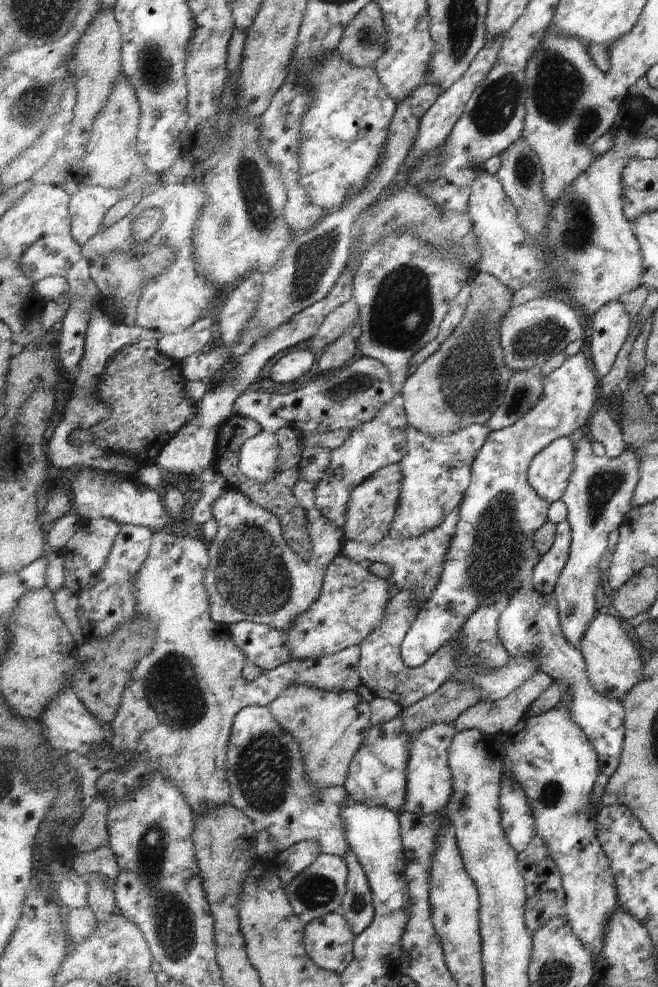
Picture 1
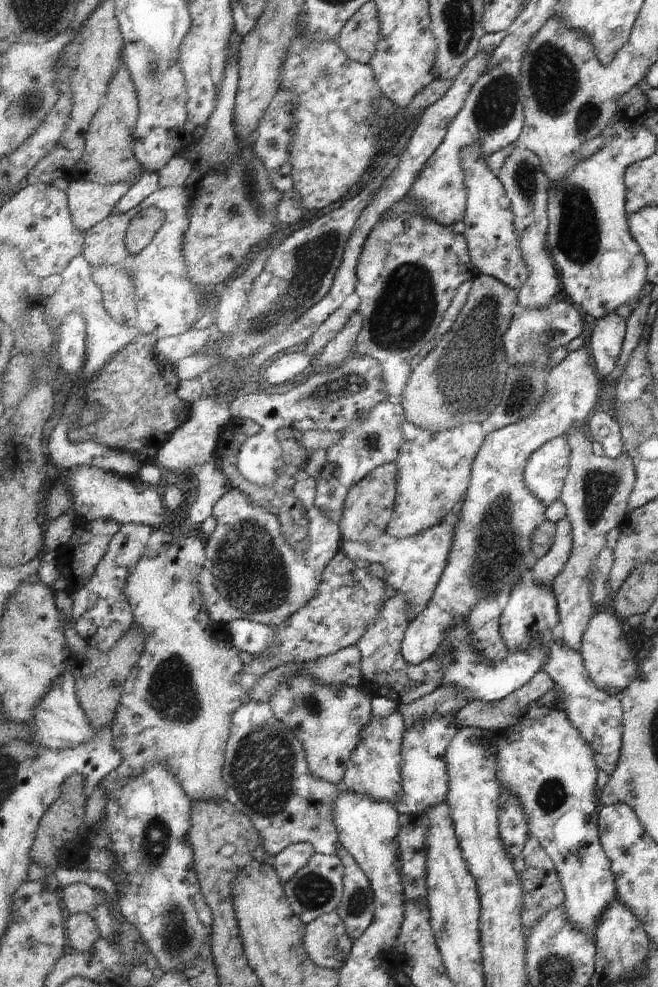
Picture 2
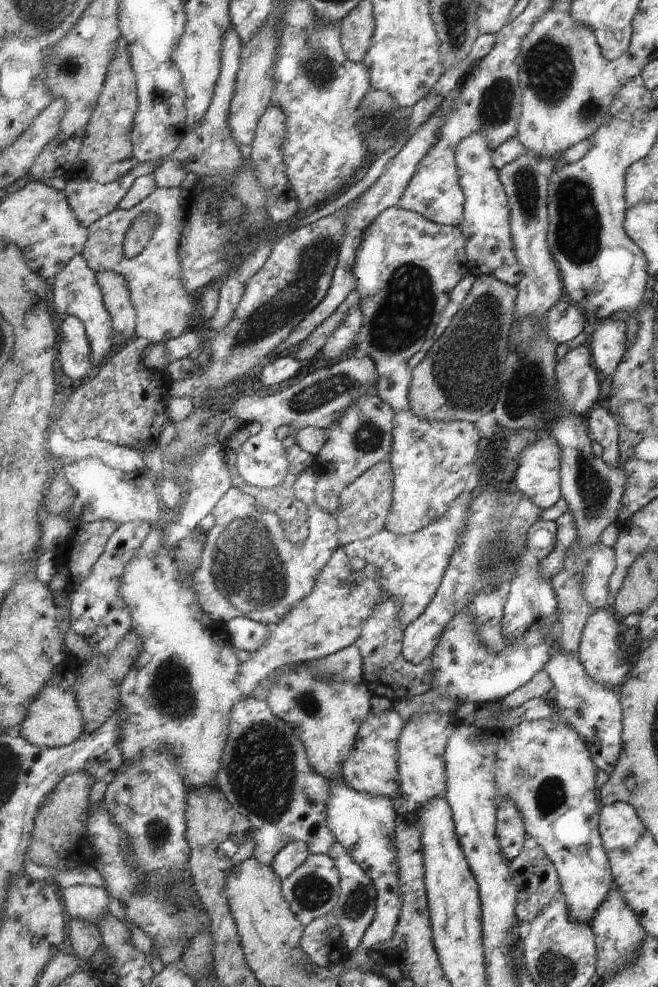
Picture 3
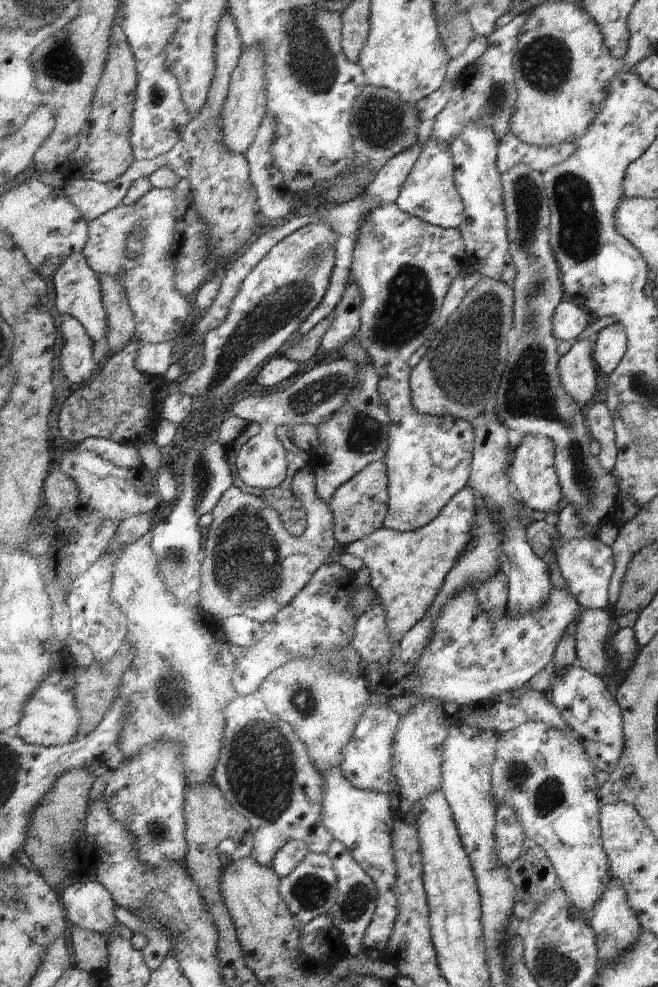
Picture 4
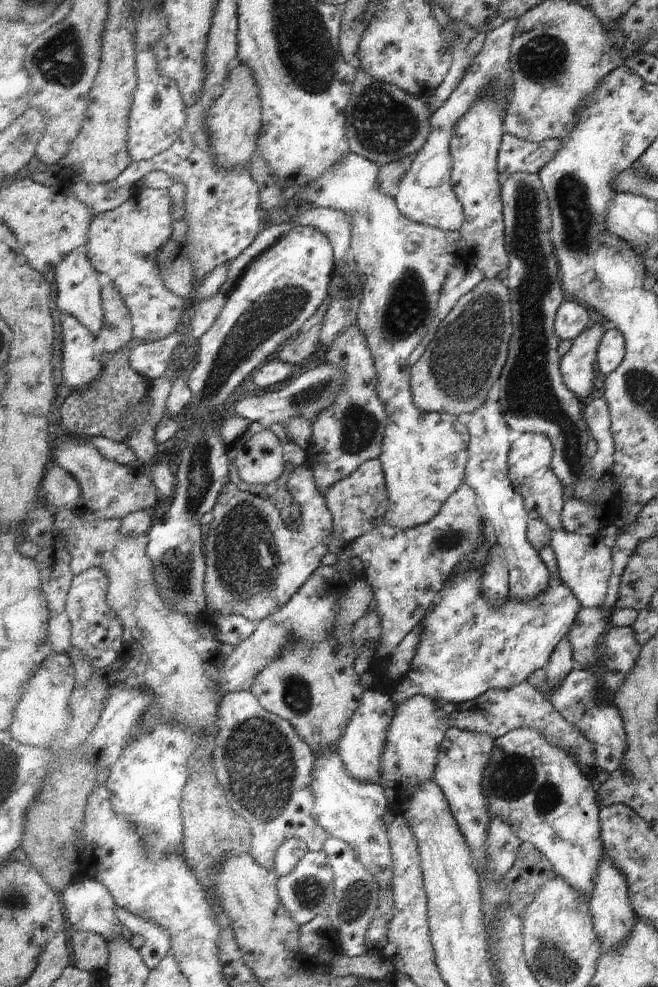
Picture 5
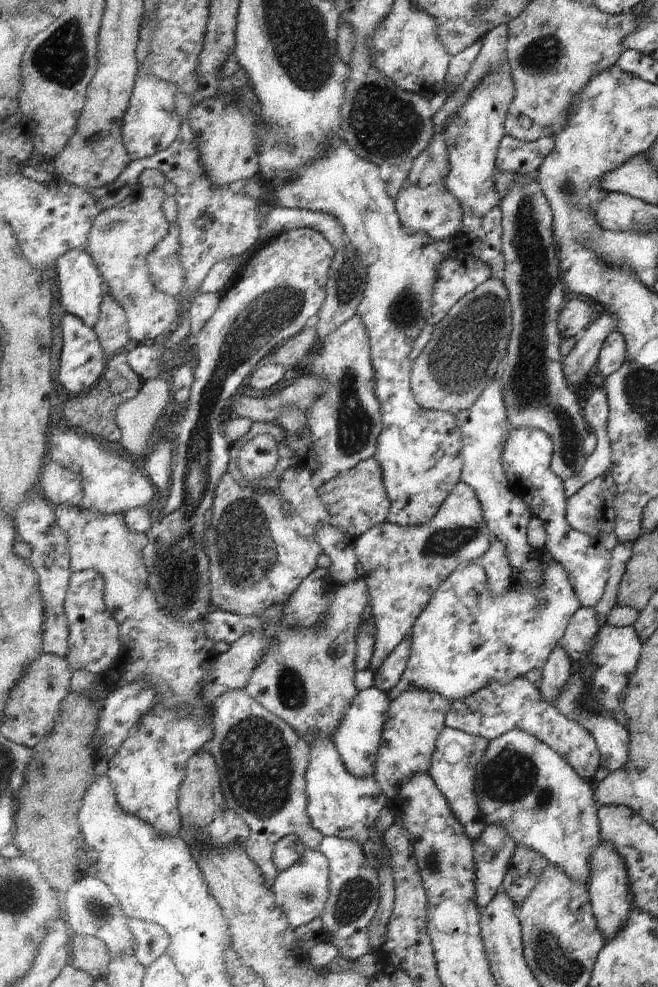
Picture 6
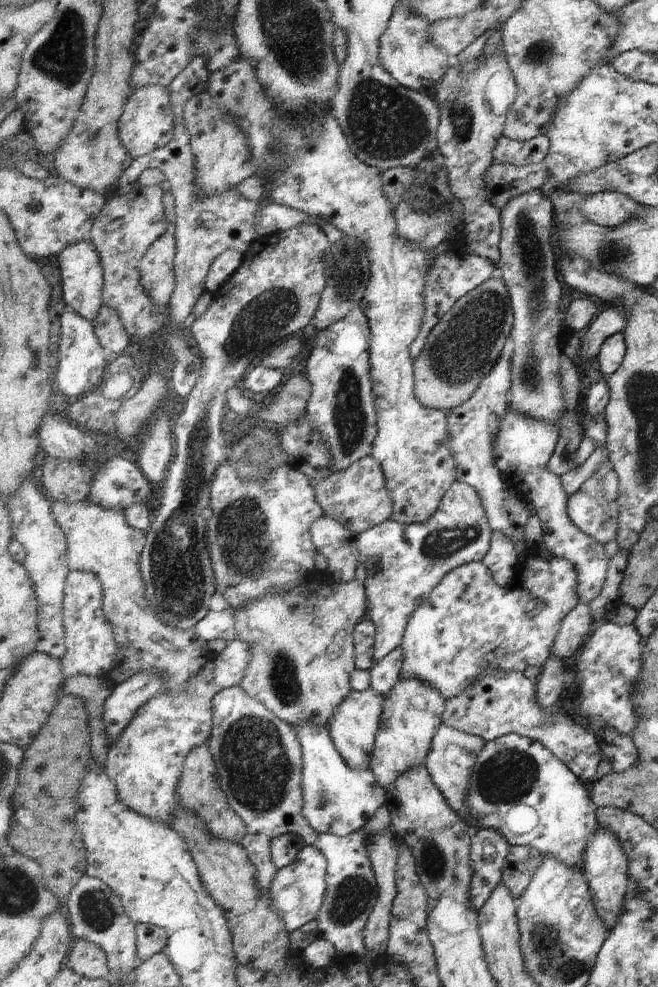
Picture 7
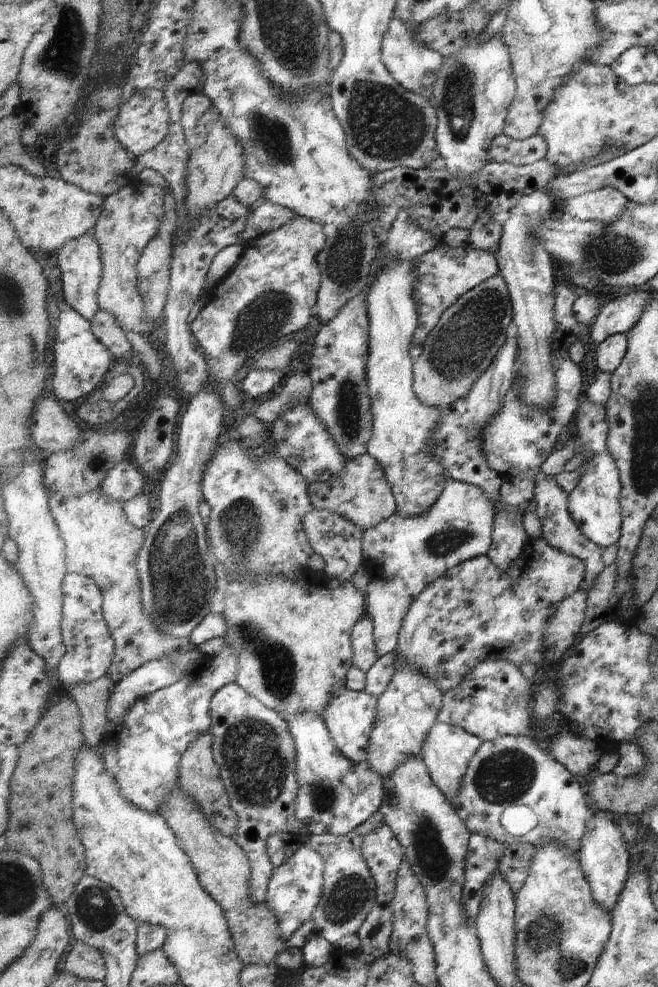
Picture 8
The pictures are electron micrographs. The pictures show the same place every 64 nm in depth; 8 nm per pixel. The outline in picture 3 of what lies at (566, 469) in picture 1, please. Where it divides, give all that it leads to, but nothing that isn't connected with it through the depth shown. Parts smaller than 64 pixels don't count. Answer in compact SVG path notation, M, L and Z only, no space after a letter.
M547 436L530 445L521 457L516 486L544 510L562 498L563 456L560 442Z

